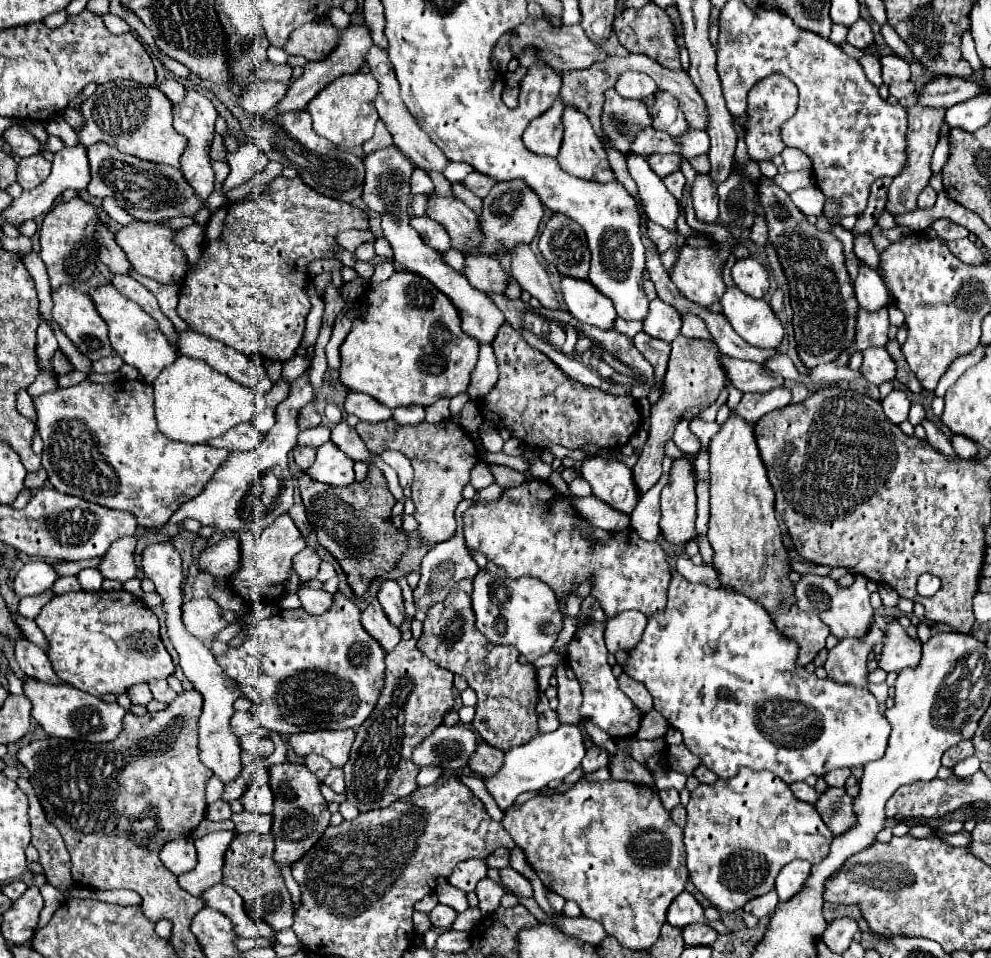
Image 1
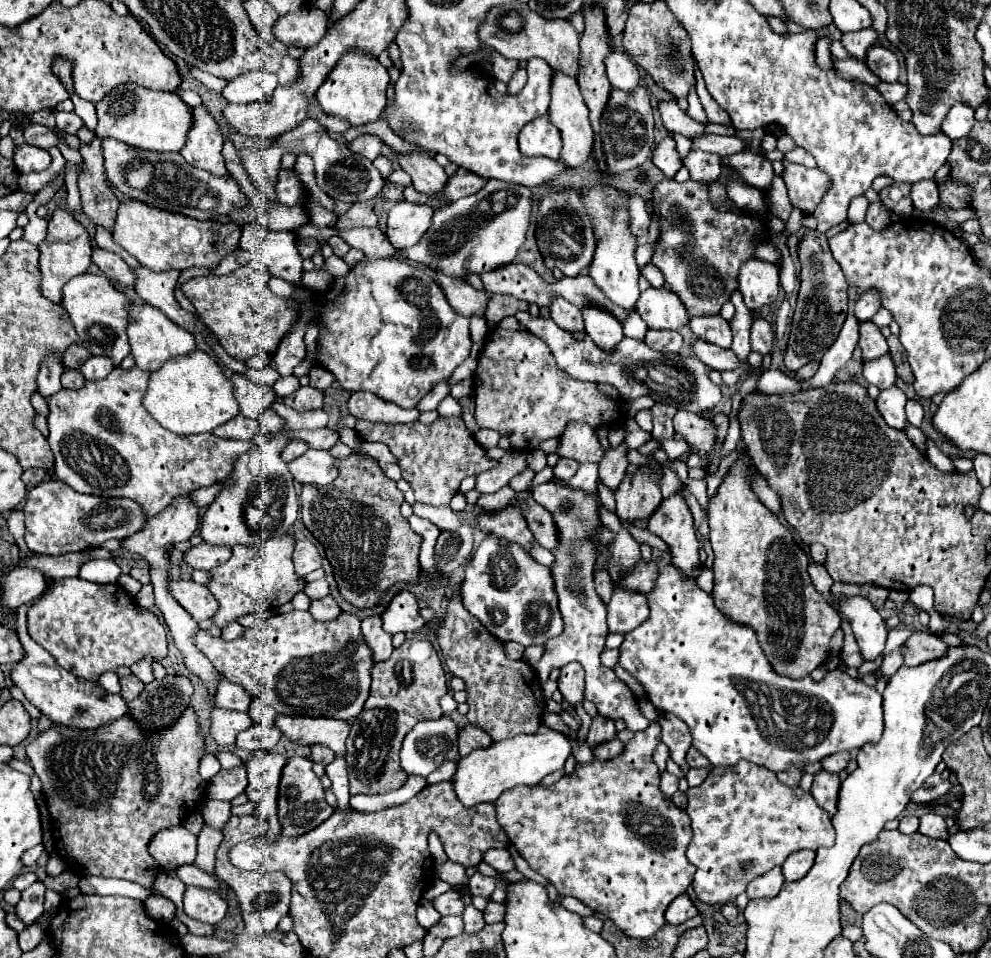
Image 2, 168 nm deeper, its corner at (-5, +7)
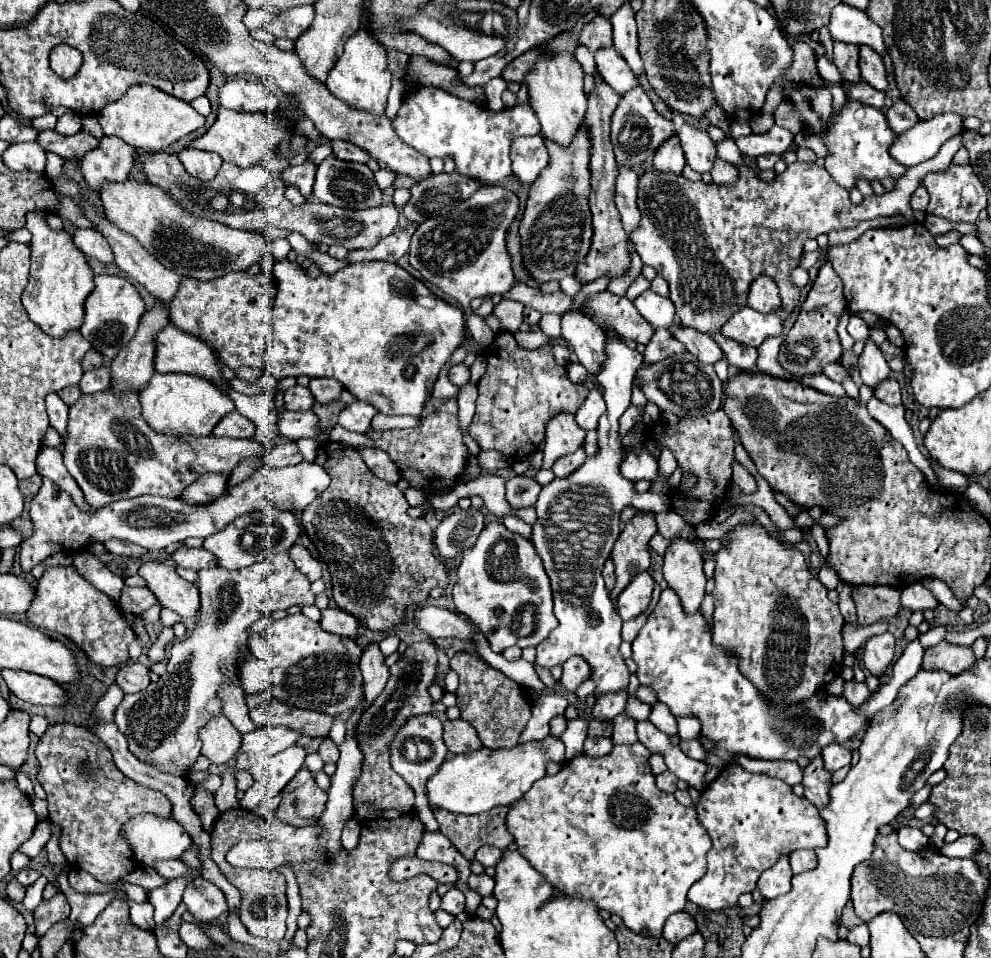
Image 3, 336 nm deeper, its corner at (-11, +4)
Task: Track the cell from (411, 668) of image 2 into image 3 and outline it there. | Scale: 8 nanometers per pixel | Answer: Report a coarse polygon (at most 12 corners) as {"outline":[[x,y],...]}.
{"outline":[[413,643],[359,721],[357,817],[413,813],[415,793],[387,761],[407,717],[431,713],[437,649]]}

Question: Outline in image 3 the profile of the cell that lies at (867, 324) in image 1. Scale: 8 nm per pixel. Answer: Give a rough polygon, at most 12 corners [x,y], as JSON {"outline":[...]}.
{"outline":[[871,339],[857,365],[863,383],[875,389],[891,369]]}

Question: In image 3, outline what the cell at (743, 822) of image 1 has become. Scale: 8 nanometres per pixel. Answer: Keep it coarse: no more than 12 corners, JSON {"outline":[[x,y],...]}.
{"outline":[[721,769],[695,809],[713,847],[687,899],[733,907],[779,853],[827,845],[785,781]]}

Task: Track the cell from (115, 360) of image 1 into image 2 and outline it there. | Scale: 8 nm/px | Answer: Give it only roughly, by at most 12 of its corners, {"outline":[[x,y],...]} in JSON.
{"outline":[[91,356],[79,370],[87,380],[101,380],[113,360]]}

